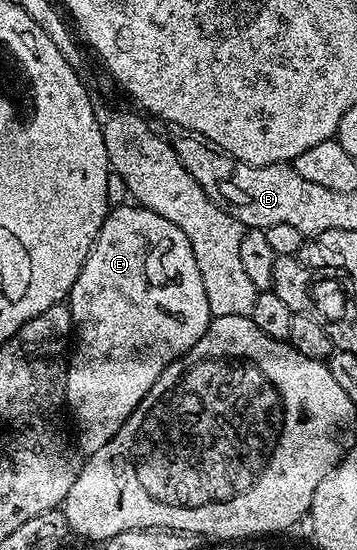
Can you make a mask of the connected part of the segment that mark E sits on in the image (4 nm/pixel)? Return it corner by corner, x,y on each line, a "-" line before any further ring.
114,206
107,211
106,220
100,226
100,230
94,239
92,250
76,278
68,297
68,307
70,310
70,323
72,325
72,336
76,343
68,356
66,365
66,404
68,412
74,415
74,424
78,427
78,436
76,432
76,447
83,457
96,454
100,446
104,446
124,426
124,422
136,410
136,406
156,386
156,378
164,374
166,367
174,360
180,359
189,348
196,346
200,338
206,332
206,328
211,322
210,307
208,306
208,294
204,294
204,282
200,278
200,270
196,266
196,258
192,254
192,248
186,235
168,218
160,218
151,208
141,206

